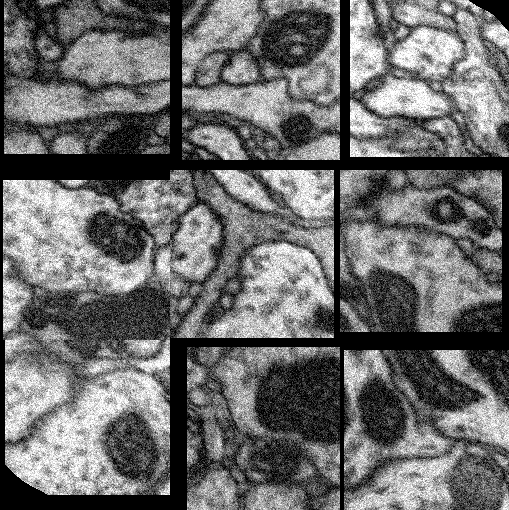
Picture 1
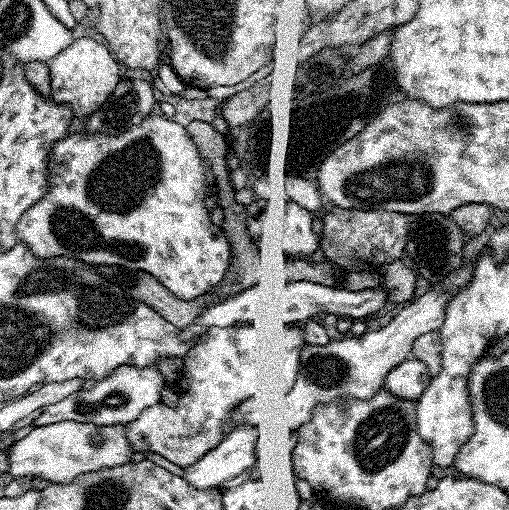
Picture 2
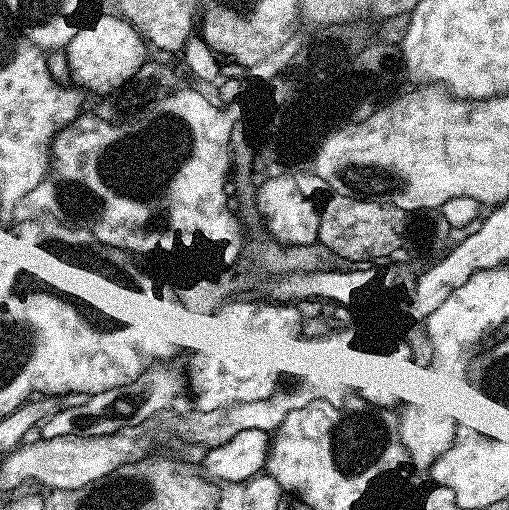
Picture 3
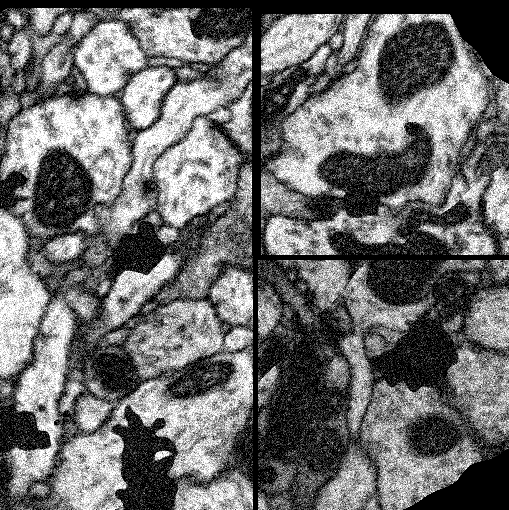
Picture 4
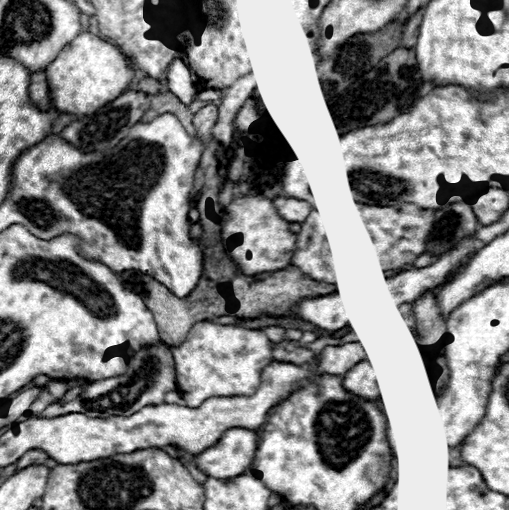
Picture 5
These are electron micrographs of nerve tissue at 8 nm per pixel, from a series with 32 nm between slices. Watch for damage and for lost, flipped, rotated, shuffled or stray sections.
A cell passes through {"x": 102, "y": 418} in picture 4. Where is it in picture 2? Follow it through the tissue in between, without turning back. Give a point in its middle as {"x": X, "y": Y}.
{"x": 473, "y": 218}

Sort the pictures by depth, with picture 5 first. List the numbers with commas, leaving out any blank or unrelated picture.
5, 4, 3, 1, 2

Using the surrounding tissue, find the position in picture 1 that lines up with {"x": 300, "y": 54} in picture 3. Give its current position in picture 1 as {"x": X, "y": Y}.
{"x": 103, "y": 355}

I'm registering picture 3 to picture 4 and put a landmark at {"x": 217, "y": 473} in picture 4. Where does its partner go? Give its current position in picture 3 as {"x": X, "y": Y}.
{"x": 430, "y": 82}

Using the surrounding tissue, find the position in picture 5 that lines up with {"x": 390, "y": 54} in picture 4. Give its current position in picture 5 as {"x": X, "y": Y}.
{"x": 5, "y": 361}

